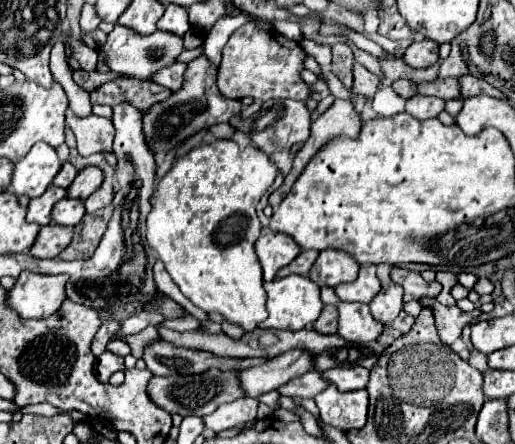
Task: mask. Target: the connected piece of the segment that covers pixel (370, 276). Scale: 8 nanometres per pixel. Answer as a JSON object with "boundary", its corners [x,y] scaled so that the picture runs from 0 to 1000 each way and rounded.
{"boundary":[[[703,597],[695,628],[652,646],[652,664],[664,678],[718,682],[738,660],[738,633],[730,624],[730,597]]]}

